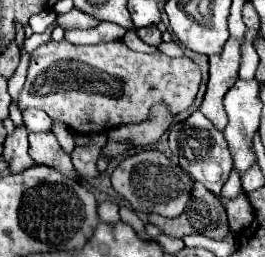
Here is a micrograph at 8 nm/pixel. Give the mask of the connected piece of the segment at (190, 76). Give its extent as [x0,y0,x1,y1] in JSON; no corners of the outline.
[18,41,200,135]

